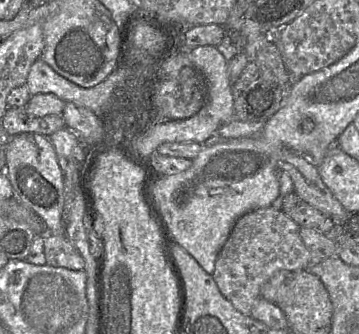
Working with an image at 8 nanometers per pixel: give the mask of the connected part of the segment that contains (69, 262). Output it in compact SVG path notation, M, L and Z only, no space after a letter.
M47 234L44 252L47 264L72 270L85 270L85 260L66 236Z

